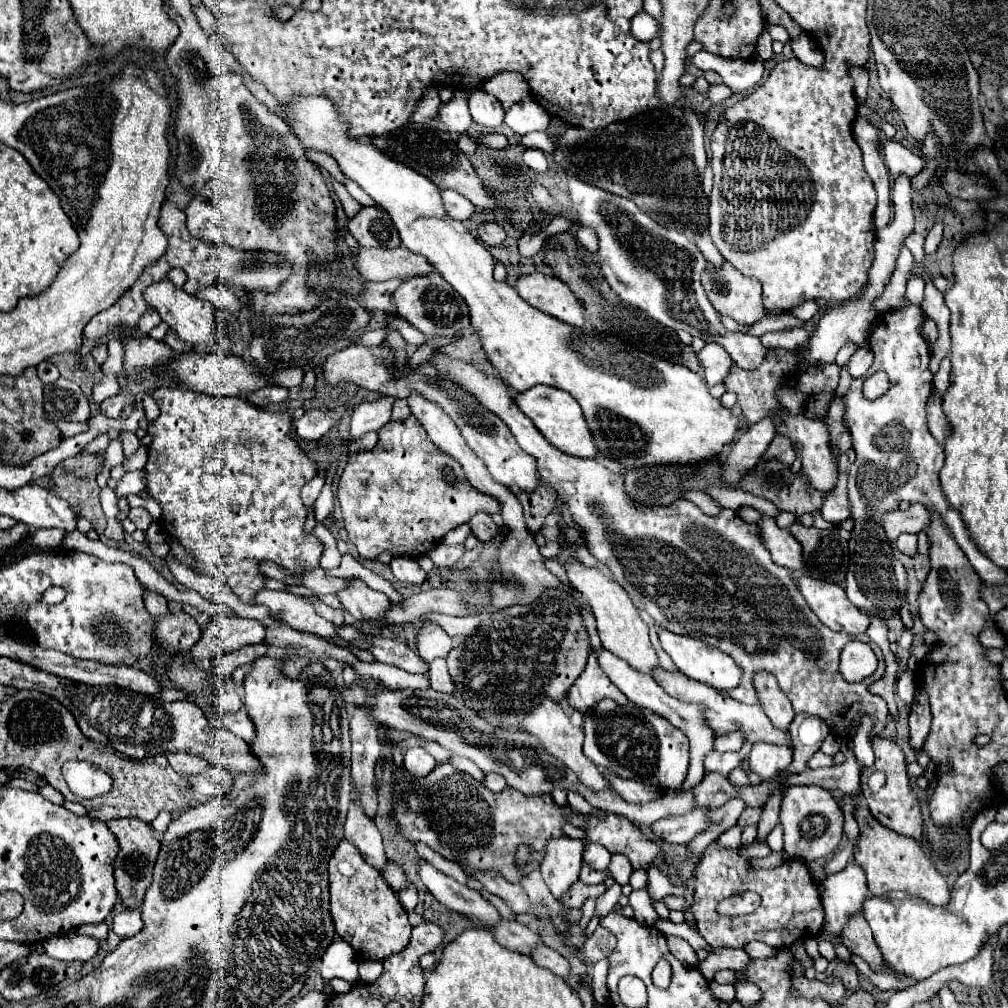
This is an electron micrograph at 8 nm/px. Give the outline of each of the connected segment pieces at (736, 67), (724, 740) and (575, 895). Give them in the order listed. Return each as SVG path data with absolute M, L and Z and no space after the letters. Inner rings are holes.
M697 52L691 64L702 71L713 70L723 78L723 84L731 88L733 94L743 94L753 88L763 76L761 60L723 60L721 56L711 56L709 52Z
M739 730L735 732L729 732L729 734L723 734L723 736L717 736L715 740L715 750L719 752L731 752L731 750L739 750L743 744L743 736L739 734Z
M575 882L571 888L569 888L569 892L567 892L567 896L561 900L561 904L567 908L567 904L565 904L565 900L567 898L573 898L573 902L571 902L571 906L575 908L577 904L581 906L581 902L585 900L585 898L591 898L591 896L601 896L605 892L605 884L601 882L601 884L597 884L597 886L587 886L587 884L583 884L583 882Z

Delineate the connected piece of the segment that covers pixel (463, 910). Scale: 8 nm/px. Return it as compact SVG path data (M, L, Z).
M423 862L419 876L423 884L431 890L435 900L443 904L449 910L455 910L459 914L471 916L473 920L479 920L485 926L495 926L501 920L501 914L493 904L489 904L477 890L471 890L459 882L455 882L451 876L435 870L431 864Z

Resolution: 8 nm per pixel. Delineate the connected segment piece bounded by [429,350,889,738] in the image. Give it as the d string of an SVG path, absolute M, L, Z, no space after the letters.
M437 350L429 362L439 372L443 372L453 384L463 388L471 396L475 396L475 400L479 400L479 404L483 408L487 408L489 412L499 416L511 428L513 436L517 438L517 444L527 454L537 458L539 476L545 482L553 484L553 488L557 490L561 500L565 500L565 504L567 504L569 512L573 514L573 518L577 520L579 528L583 528L583 542L587 544L589 552L599 562L609 566L609 570L613 572L613 578L625 588L625 592L631 596L633 604L639 610L649 612L649 616L655 620L655 624L669 630L669 632L699 638L699 640L707 642L709 646L719 648L721 652L729 654L743 668L741 684L727 692L731 698L745 702L745 704L757 704L759 698L757 698L757 692L753 686L753 678L757 672L765 670L777 678L779 688L787 694L795 712L805 712L805 714L823 718L839 738L851 738L855 732L855 726L859 724L859 718L863 714L873 714L873 718L875 718L875 728L871 730L869 738L883 730L889 713L887 704L885 704L885 700L881 700L879 696L873 696L867 690L869 684L879 680L885 672L881 648L875 642L871 642L867 634L861 634L859 638L873 646L873 652L877 654L877 660L879 660L879 668L875 674L867 676L859 684L845 682L843 676L839 674L839 668L837 668L839 654L841 654L843 646L849 640L853 640L855 636L845 634L845 632L831 632L827 626L823 626L819 622L819 618L811 612L811 608L807 608L807 604L799 596L799 592L795 592L795 584L791 584L791 572L783 566L777 566L771 560L771 554L763 546L761 536L759 536L759 528L755 524L741 520L735 510L723 510L717 516L707 516L701 512L699 506L695 506L689 500L677 500L671 506L655 506L655 508L635 506L623 490L623 476L621 474L611 472L595 458L591 458L591 460L575 458L575 456L563 454L559 448L549 444L541 436L541 432L535 428L535 424L523 412L519 412L515 398L507 392L503 382L499 382L493 376L487 376L485 372L481 372L473 364L451 358L449 354L445 354L445 350Z

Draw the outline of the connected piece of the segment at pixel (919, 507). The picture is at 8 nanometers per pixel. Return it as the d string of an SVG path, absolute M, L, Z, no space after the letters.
M911 504L911 508L905 512L901 512L901 510L887 512L887 516L883 516L881 524L887 532L887 538L895 540L903 532L917 534L919 530L925 530L931 524L931 512L923 504Z

